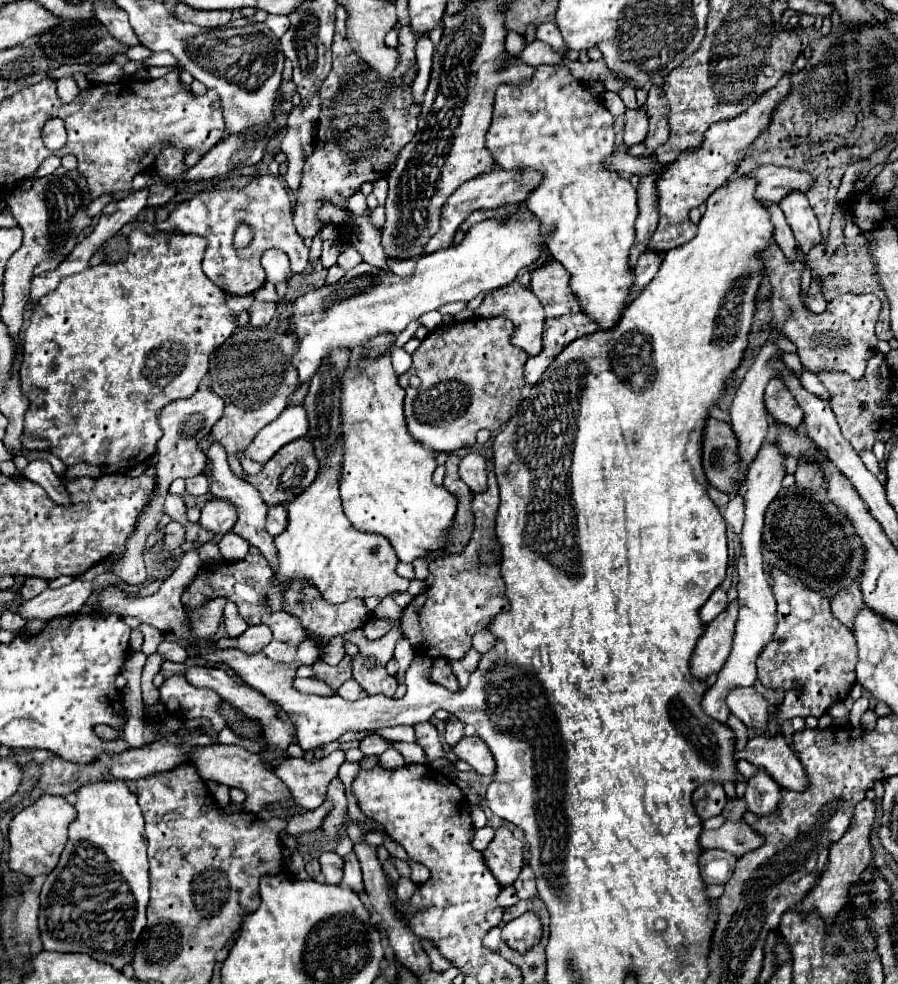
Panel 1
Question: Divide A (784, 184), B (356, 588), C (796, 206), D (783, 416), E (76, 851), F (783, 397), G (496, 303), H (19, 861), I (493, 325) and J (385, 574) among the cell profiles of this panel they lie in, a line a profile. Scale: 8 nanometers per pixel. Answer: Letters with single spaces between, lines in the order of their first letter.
A
B J
C
D F
E
G
H
I

